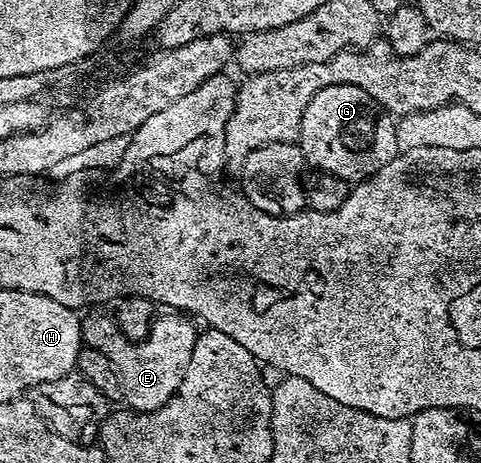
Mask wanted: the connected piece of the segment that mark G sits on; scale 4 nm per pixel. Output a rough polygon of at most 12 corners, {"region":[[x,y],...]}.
{"region":[[367,90],[307,102],[310,169],[370,180],[399,151],[394,117]]}

